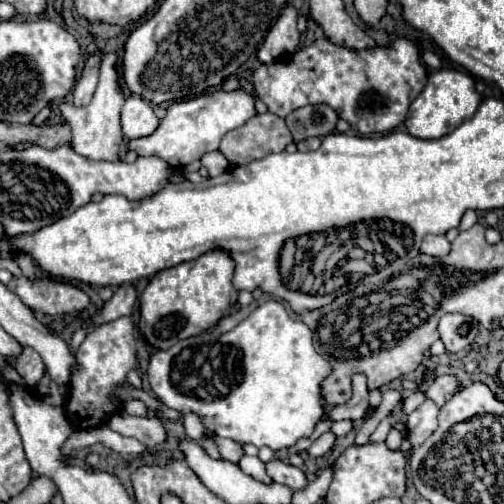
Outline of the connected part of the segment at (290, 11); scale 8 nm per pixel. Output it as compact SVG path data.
M287 5L271 31L267 33L261 49L257 51L257 57L261 63L269 65L277 61L285 53L293 53L299 45L299 31L297 31L297 9L293 5Z

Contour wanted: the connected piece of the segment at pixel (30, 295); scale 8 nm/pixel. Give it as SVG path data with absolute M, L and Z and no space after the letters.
M13 277L7 287L27 307L41 313L77 313L89 305L89 297L81 289L51 279L37 279L31 283L25 277Z

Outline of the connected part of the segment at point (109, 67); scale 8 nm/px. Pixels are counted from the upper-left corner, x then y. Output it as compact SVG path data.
M107 55L101 63L101 73L99 73L99 85L93 95L93 101L85 107L75 107L67 101L59 101L59 111L65 117L65 121L73 129L73 141L71 147L75 153L91 159L91 161L117 161L119 159L119 149L123 143L123 131L119 123L119 111L123 107L123 95L117 85L117 71L115 71L115 55Z

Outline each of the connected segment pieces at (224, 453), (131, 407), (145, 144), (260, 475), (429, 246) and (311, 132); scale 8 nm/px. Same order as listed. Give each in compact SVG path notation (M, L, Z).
M207 433L207 437L215 441L215 445L217 445L221 457L223 457L225 461L239 463L239 459L245 455L245 453L243 453L243 447L241 447L239 443L235 443L235 441L231 441L231 439L223 439L223 437L215 435L215 433Z
M131 399L131 403L125 403L123 409L129 415L137 415L137 417L145 417L147 415L147 405L141 399Z
M208 91L189 101L177 101L169 105L165 119L161 119L159 127L139 139L131 139L127 143L127 151L135 151L137 155L155 155L165 159L173 167L183 167L195 159L201 159L203 153L215 151L219 147L221 137L235 127L241 127L247 119L255 115L253 97L245 91Z
M243 457L243 471L247 473L247 475L251 475L253 479L259 479L259 481L263 481L263 483L273 483L271 481L271 477L267 475L267 471L265 471L265 465L257 459L257 457Z
M425 235L421 243L421 253L433 255L433 257L445 257L451 249L451 243L445 239L445 235Z
M307 105L285 117L287 127L291 129L295 141L309 137L327 137L335 131L337 113L329 105Z

